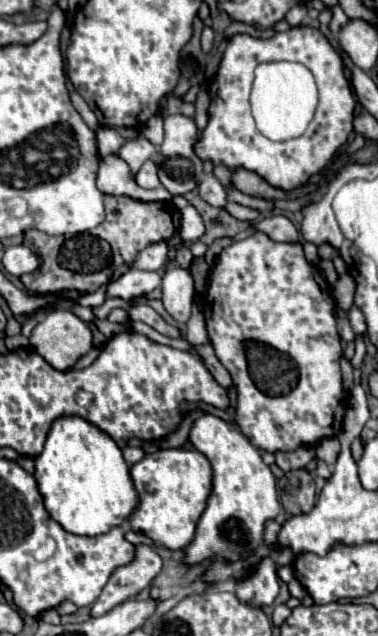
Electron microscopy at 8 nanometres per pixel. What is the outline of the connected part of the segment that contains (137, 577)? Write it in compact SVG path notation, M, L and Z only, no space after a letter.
M135 545L135 557L123 567L117 567L103 587L99 599L91 607L91 617L99 617L115 605L135 597L161 571L161 557L151 545Z

